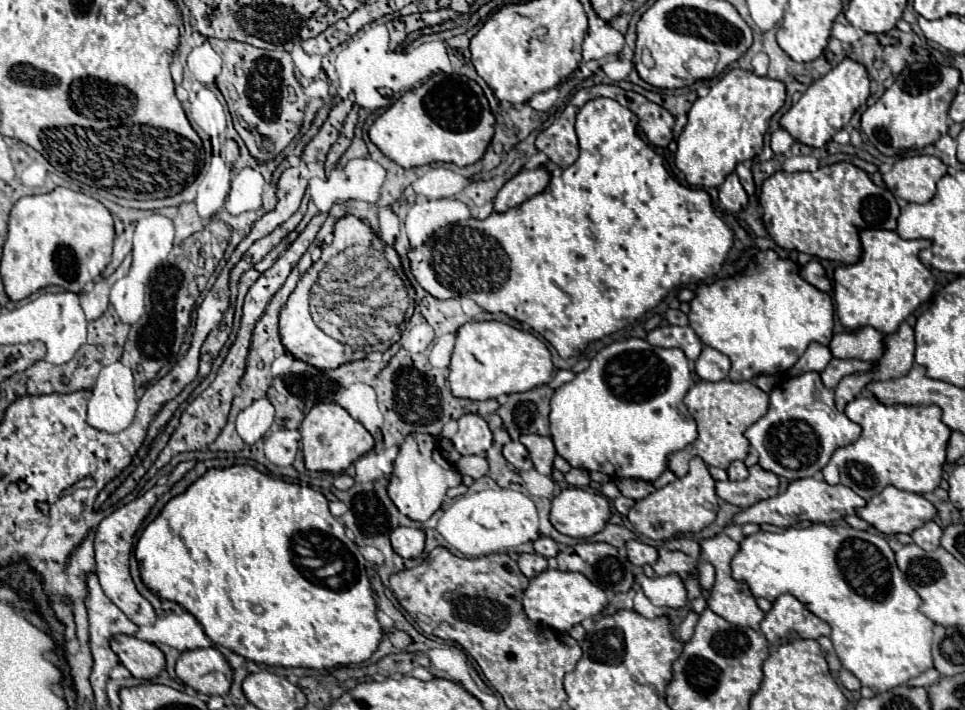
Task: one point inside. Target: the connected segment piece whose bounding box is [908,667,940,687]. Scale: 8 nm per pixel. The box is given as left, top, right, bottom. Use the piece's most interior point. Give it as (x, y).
(928, 677)

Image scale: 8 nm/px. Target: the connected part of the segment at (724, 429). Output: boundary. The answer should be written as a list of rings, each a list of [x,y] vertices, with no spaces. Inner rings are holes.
[[[730,379],[710,383],[710,381],[698,381],[684,397],[684,405],[688,407],[690,415],[696,419],[698,425],[698,437],[694,443],[686,445],[680,451],[670,453],[668,457],[668,469],[676,477],[684,477],[688,469],[688,461],[692,457],[702,457],[702,461],[710,467],[722,467],[728,469],[728,465],[736,459],[746,459],[748,455],[748,439],[744,437],[744,431],[748,425],[758,421],[768,411],[768,397],[766,393],[756,387],[750,381],[734,383]]]

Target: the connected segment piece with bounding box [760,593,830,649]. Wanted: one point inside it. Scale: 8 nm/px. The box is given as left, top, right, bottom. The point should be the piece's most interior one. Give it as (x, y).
(789, 618)

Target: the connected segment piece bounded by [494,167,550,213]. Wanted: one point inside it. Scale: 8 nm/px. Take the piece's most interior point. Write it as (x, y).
(530, 182)

